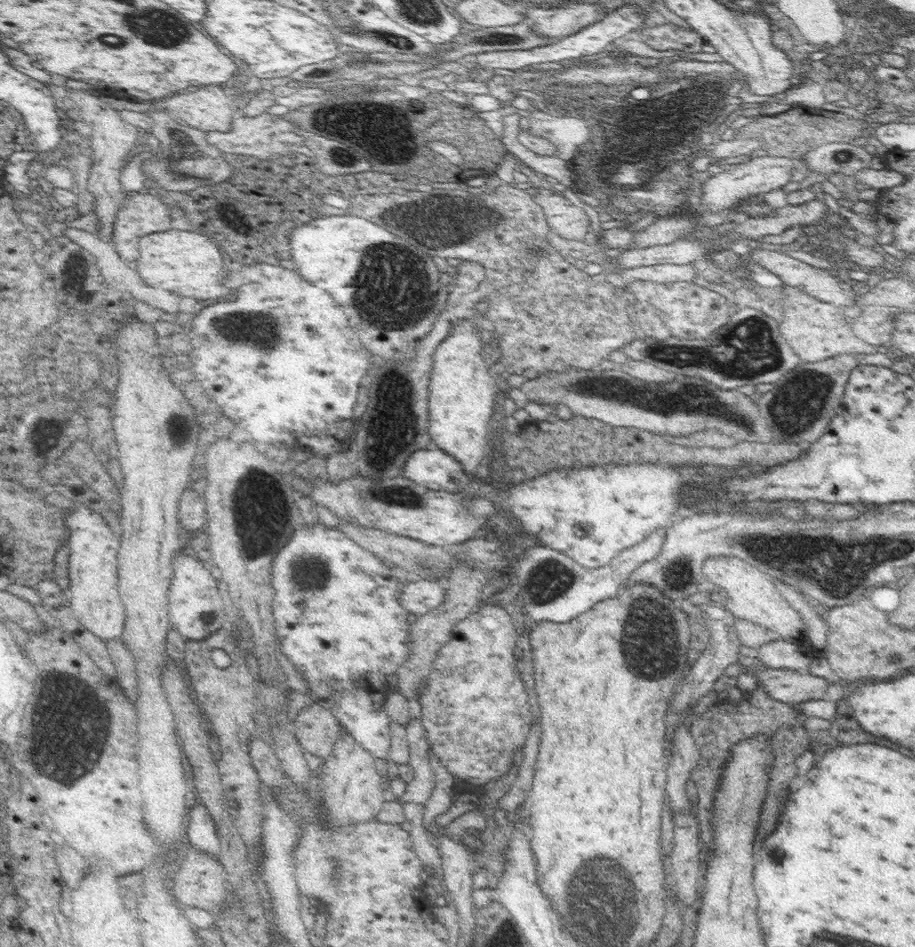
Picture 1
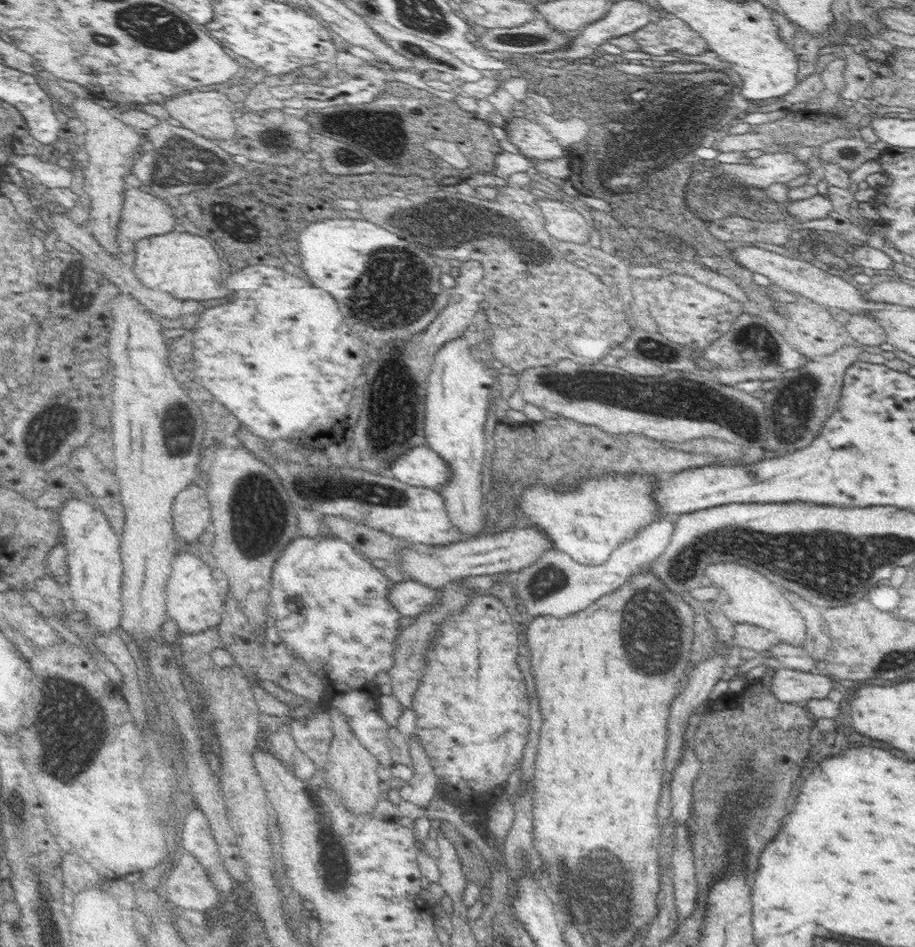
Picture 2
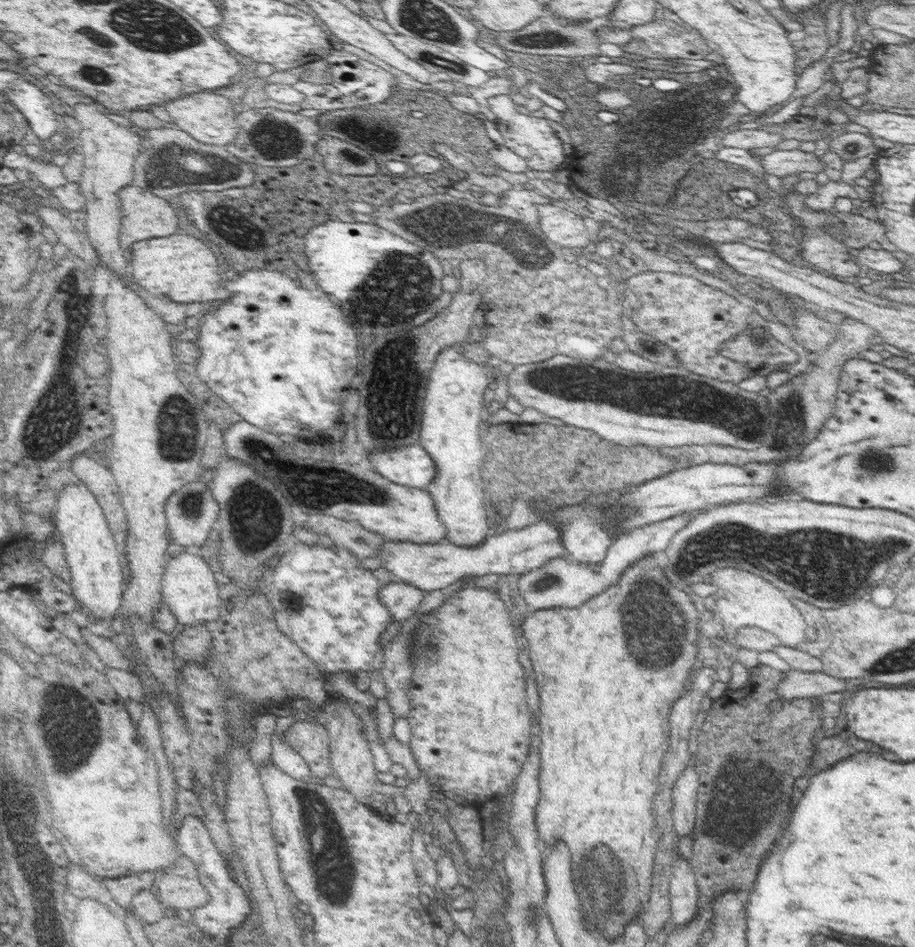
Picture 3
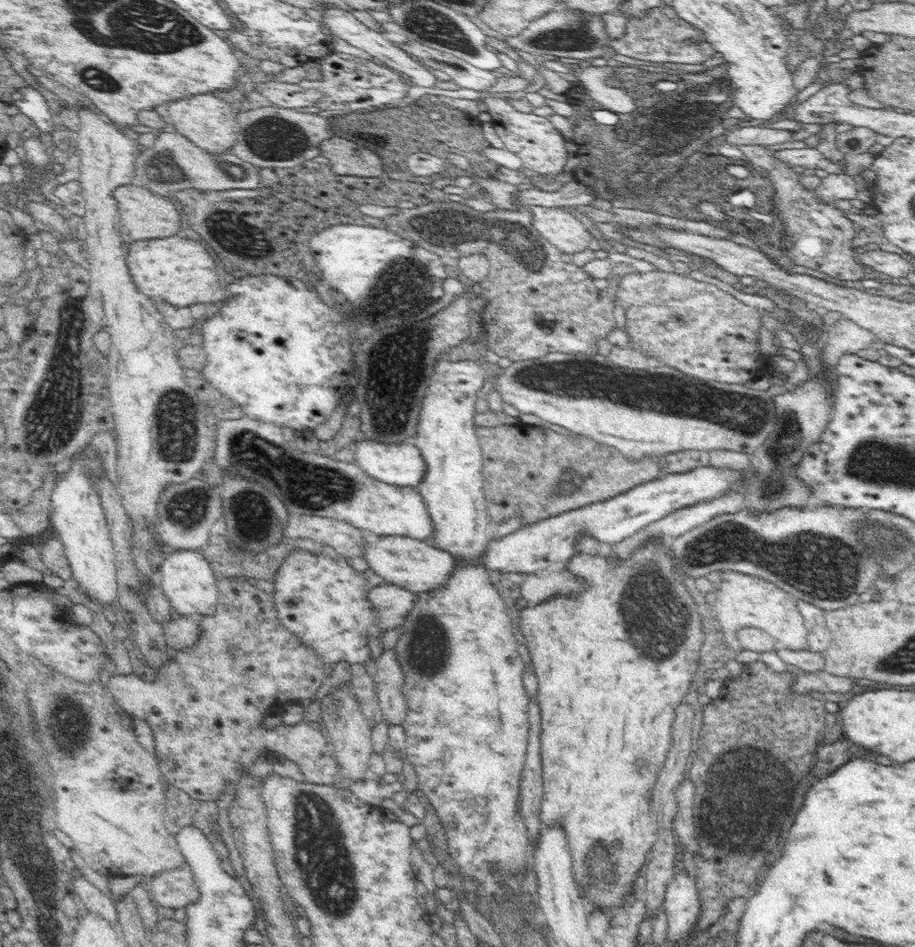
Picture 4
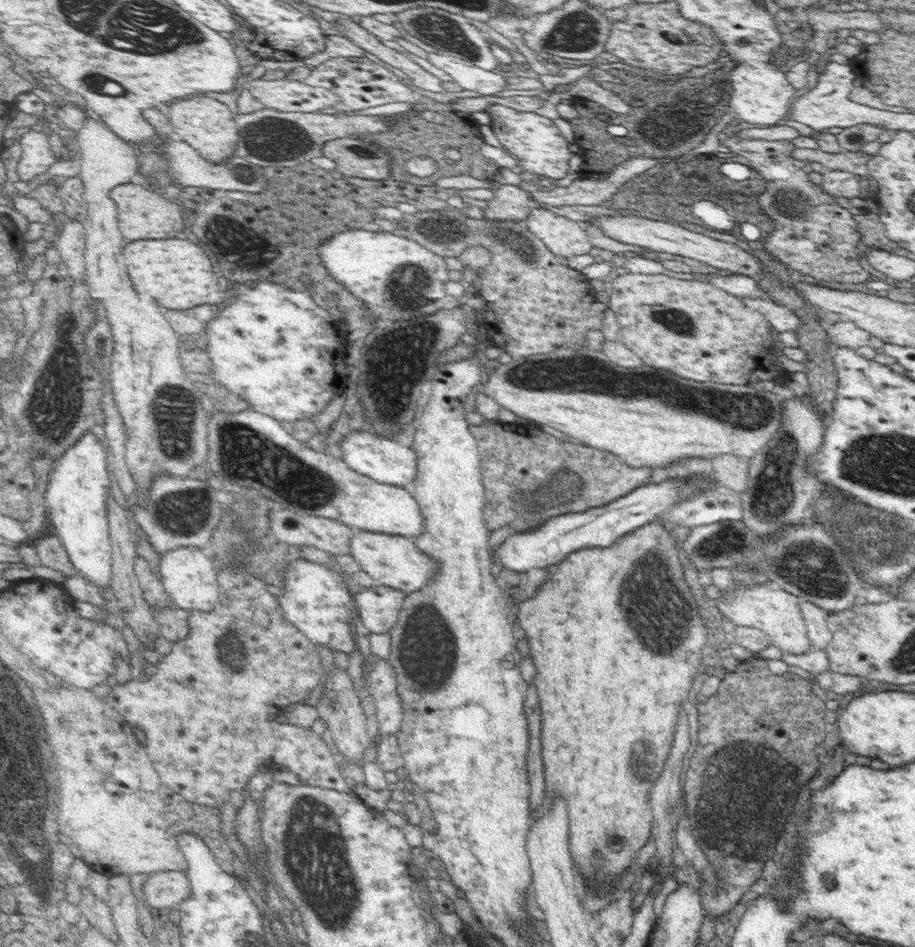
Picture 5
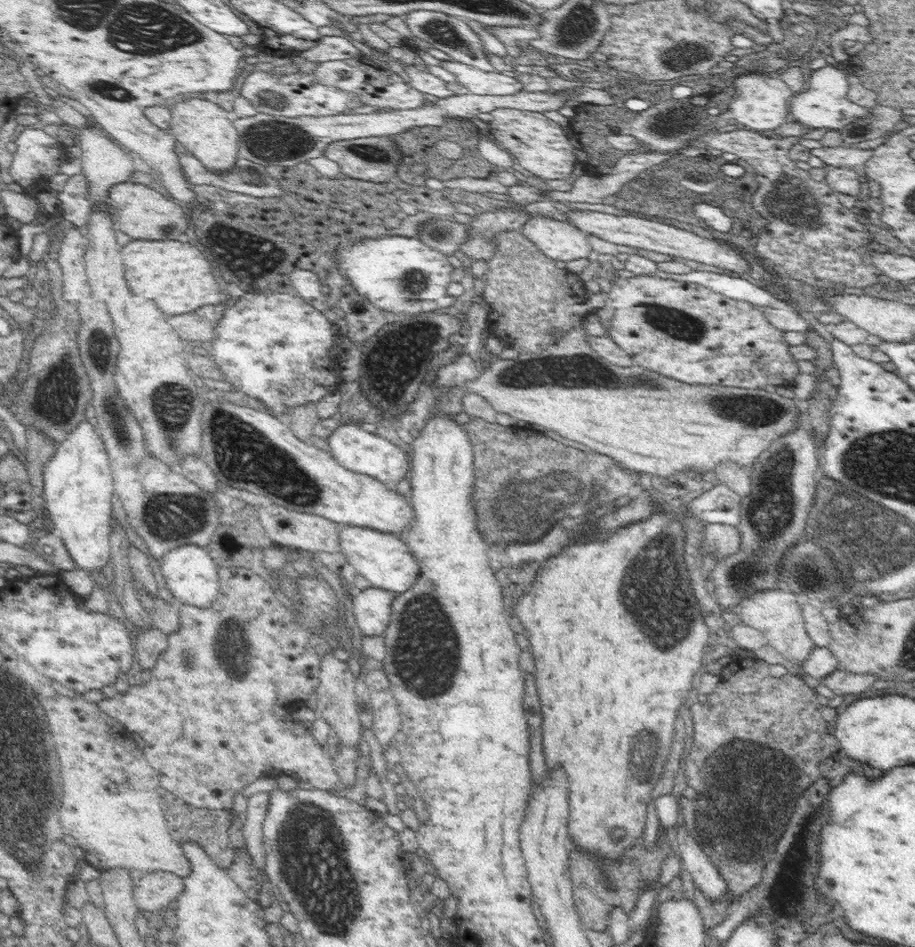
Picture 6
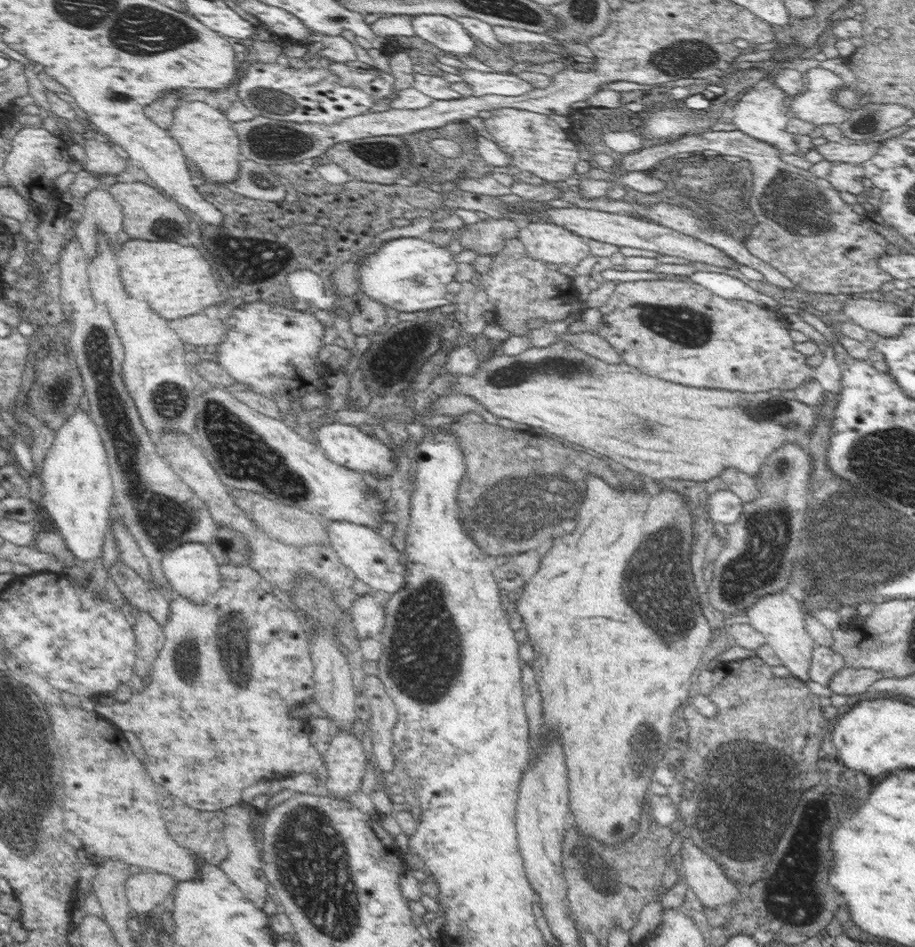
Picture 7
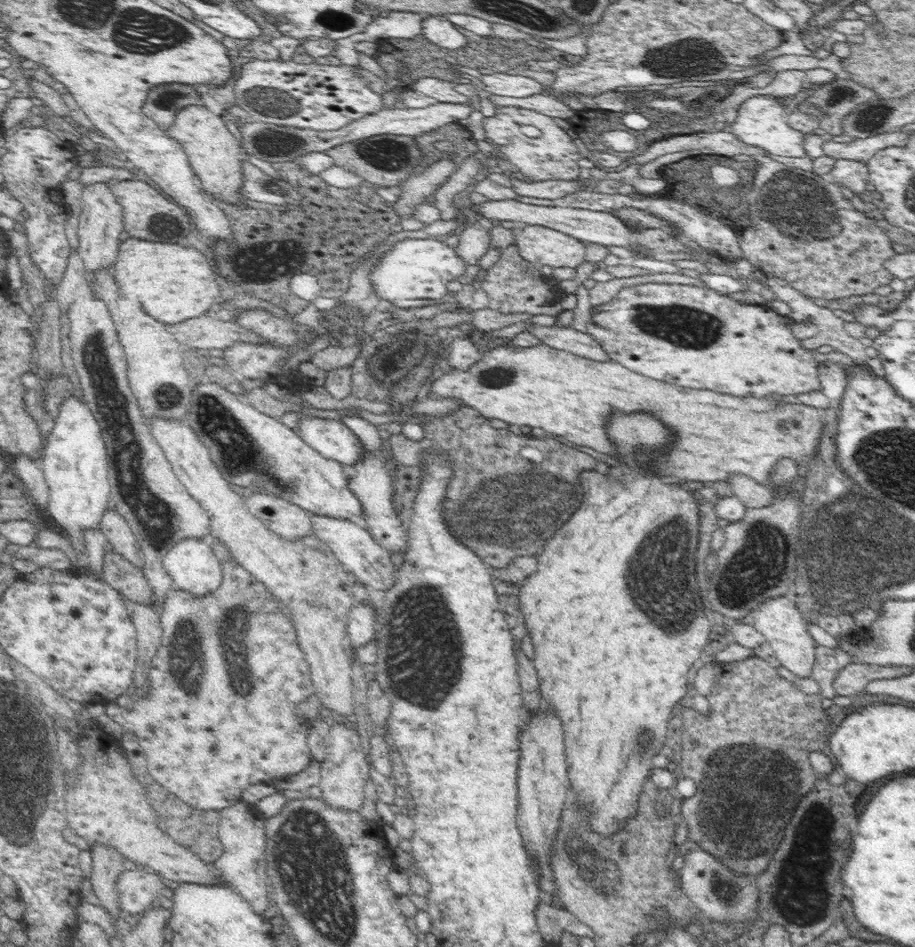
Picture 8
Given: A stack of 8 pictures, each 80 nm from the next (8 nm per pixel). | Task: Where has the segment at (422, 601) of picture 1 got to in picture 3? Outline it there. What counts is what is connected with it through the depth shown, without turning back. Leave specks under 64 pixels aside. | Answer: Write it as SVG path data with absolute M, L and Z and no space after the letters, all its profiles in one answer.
M391 582L378 590L378 599L388 607L392 622L405 621L416 613L425 591L408 583Z

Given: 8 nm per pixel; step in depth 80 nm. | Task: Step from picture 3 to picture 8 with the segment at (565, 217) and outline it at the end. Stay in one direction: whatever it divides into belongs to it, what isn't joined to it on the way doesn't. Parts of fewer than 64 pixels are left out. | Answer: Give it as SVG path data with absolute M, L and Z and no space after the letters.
M526 225L523 231L516 231L514 244L522 258L536 266L568 266L575 269L585 265L585 244L568 234L542 225Z

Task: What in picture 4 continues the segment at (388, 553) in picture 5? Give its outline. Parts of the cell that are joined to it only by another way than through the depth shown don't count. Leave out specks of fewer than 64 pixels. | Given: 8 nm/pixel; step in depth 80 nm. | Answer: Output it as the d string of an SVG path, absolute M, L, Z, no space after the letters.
M379 536L359 544L360 556L367 560L369 568L380 575L385 583L406 588L417 594L424 594L432 588L444 586L450 574L458 568L458 561L452 553L432 547L428 541L401 536Z

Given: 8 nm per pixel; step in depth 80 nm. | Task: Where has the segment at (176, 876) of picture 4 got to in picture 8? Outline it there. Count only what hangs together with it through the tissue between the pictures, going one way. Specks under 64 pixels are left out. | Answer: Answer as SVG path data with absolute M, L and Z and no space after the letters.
M147 869L125 870L116 878L120 908L131 914L144 913L164 891L164 877Z

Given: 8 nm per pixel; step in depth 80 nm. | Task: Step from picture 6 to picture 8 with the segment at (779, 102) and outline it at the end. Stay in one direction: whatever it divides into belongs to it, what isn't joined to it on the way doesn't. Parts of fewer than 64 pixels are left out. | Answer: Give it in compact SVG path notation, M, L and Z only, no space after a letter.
M752 96L740 104L737 116L729 129L740 142L759 146L768 153L778 156L808 157L804 150L805 134L792 129L788 124L789 111L776 102L776 97Z

